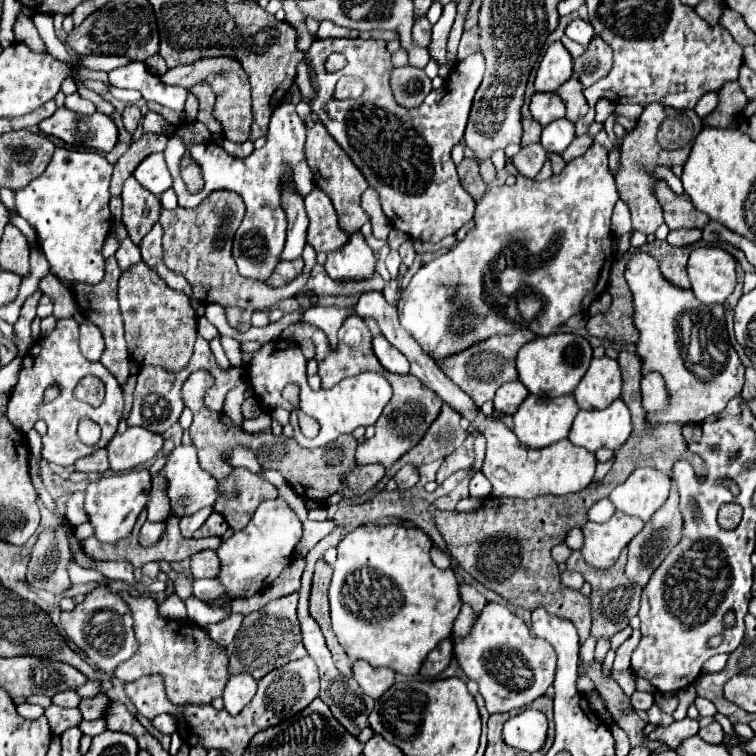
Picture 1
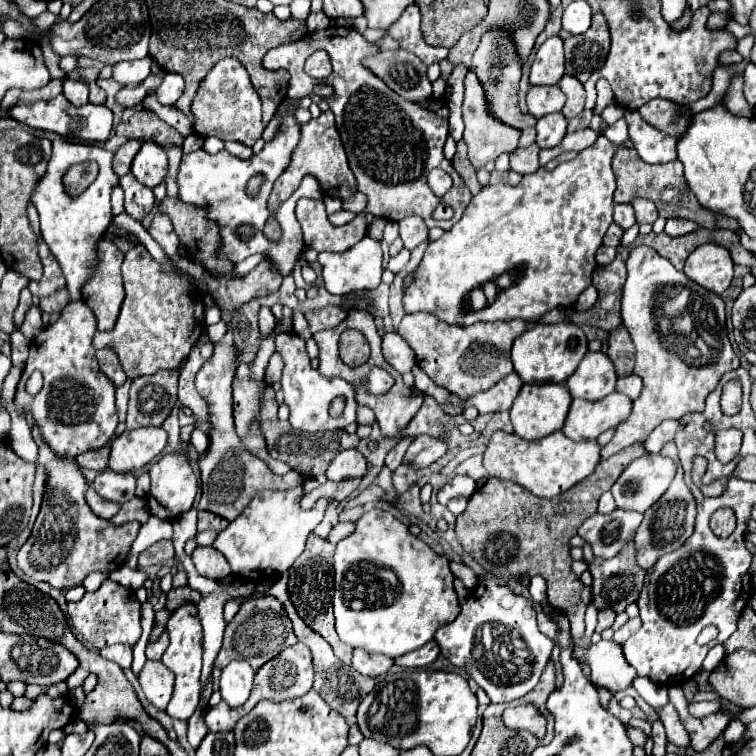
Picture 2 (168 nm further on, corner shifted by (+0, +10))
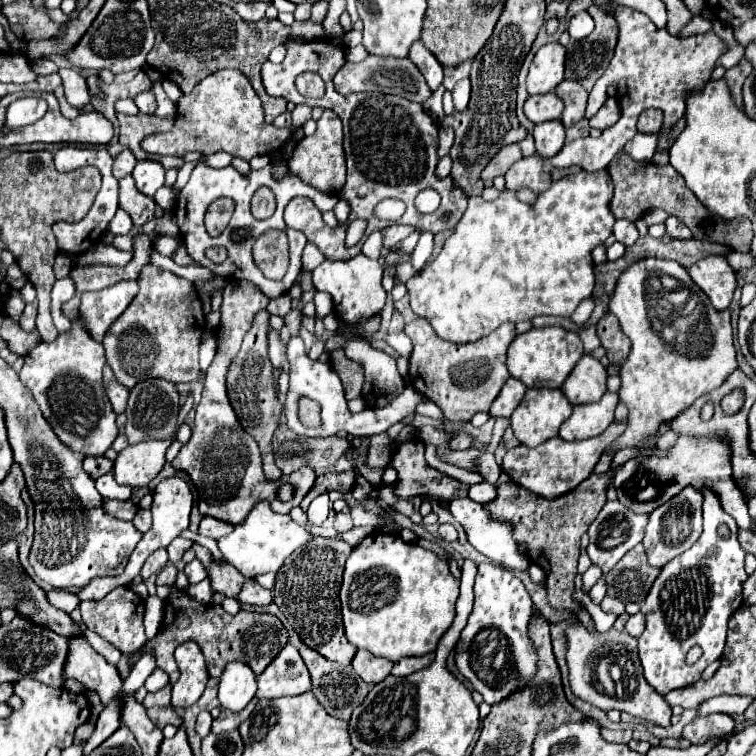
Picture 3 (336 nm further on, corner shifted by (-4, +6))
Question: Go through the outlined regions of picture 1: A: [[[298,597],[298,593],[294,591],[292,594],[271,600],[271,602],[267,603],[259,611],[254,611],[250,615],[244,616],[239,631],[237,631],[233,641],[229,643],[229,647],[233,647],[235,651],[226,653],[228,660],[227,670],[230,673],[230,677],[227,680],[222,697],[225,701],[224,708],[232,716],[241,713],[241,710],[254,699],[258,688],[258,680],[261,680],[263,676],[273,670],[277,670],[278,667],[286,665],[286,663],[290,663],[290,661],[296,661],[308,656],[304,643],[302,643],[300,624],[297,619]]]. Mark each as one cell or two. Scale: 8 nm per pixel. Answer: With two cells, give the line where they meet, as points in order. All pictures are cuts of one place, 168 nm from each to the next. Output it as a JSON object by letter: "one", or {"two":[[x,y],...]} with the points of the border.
{"A":{"two":[[230,675],[248,672],[257,680]]}}

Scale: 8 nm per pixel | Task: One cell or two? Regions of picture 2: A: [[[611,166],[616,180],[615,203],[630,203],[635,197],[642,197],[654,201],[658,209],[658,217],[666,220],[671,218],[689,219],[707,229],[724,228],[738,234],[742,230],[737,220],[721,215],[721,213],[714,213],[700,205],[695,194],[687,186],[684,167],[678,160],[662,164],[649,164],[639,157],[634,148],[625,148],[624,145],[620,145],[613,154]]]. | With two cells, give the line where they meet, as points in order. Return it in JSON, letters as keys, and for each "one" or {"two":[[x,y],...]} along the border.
{"A":"one"}

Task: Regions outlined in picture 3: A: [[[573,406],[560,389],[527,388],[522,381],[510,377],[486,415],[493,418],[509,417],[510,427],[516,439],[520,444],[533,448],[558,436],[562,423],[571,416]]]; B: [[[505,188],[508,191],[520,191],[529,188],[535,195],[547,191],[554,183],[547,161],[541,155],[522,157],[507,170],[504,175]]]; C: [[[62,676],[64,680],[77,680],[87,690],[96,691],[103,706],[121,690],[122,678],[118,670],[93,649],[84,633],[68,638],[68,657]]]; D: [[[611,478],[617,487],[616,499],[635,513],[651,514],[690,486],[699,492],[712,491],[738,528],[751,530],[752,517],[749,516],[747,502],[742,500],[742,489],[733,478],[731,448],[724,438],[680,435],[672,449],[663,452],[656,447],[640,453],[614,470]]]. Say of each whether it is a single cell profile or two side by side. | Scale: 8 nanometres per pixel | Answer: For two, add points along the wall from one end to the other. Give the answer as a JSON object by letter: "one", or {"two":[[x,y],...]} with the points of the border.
{"A":{"two":[[527,388],[518,405],[510,414],[510,417]]},"B":"one","C":"one","D":"one"}

